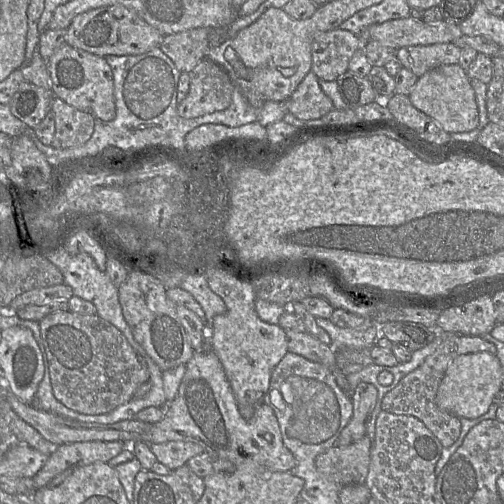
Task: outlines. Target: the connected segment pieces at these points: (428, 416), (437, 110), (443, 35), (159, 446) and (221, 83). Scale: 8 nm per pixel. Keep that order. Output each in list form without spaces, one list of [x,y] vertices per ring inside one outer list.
[[[448,336],[420,366],[405,375],[391,391],[385,394],[381,403],[382,410],[418,418],[438,438],[443,447],[451,446],[460,434],[460,418],[441,410],[435,402],[435,396],[450,362],[459,355],[476,352],[489,352],[495,355],[496,347],[480,336]]]
[[[459,64],[440,65],[420,76],[409,93],[413,106],[431,117],[448,133],[470,132],[479,123],[475,91],[467,71]]]
[[[409,16],[373,24],[364,28],[358,37],[361,44],[378,41],[392,49],[416,45],[453,43],[463,35],[459,25],[445,20],[424,23]]]
[[[169,441],[149,445],[157,461],[171,471],[187,464],[190,458],[204,453],[204,448],[193,442]]]
[[[203,58],[190,72],[189,91],[177,106],[182,118],[197,118],[222,111],[231,104],[234,83],[227,71],[208,58]]]

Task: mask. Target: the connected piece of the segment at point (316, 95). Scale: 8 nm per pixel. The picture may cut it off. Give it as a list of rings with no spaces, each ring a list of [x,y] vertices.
[[[310,70],[292,95],[286,100],[288,111],[300,120],[317,120],[334,109],[323,92],[318,77]]]

